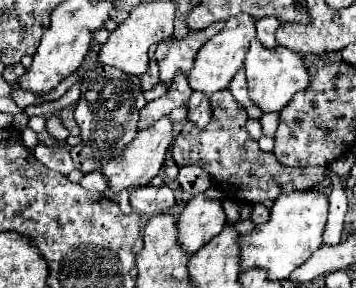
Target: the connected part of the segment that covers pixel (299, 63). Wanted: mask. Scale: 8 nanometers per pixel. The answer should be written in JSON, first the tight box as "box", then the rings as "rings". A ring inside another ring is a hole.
{"box":[245,38,309,112],"rings":[[[257,38],[251,42],[249,52],[245,56],[245,70],[247,70],[249,98],[261,108],[261,112],[281,112],[297,92],[309,86],[309,74],[299,54],[293,54],[281,46],[269,50],[261,46]]]}

